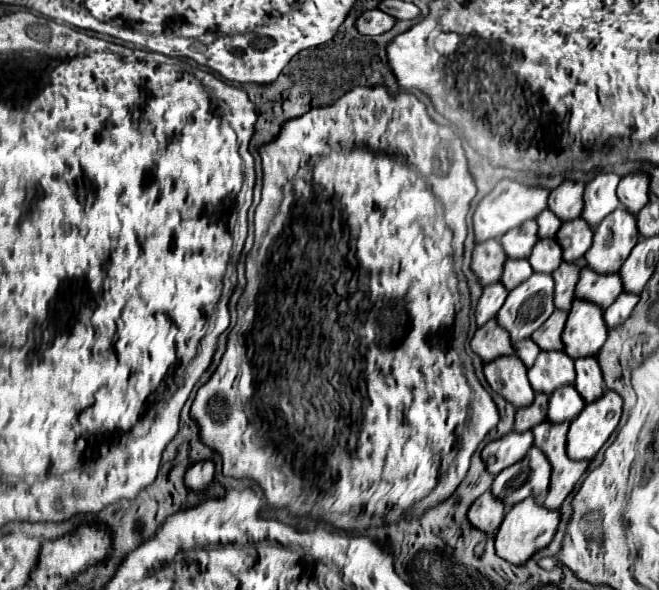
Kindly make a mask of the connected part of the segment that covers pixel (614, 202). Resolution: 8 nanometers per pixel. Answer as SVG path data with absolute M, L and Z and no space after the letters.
M599 172L585 188L585 208L583 218L595 228L607 214L611 214L621 202L617 198L617 186L621 176L613 172Z

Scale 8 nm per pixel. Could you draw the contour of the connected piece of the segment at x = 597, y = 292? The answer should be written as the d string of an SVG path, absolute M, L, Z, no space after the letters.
M585 266L581 270L581 278L579 278L575 296L583 300L591 300L599 304L601 308L607 308L617 300L621 292L623 292L623 280L619 280L619 272L597 274L595 270Z

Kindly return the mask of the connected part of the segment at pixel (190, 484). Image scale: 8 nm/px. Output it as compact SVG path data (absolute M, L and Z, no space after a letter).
M203 460L203 462L193 464L193 466L187 470L183 482L185 482L185 486L187 486L189 490L201 492L201 490L205 490L205 488L211 484L211 480L213 480L213 462Z

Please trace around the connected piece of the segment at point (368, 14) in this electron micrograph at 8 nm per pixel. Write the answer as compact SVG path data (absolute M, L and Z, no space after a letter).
M365 10L357 18L357 30L361 34L385 34L395 26L395 22L393 16L387 16L381 10Z

